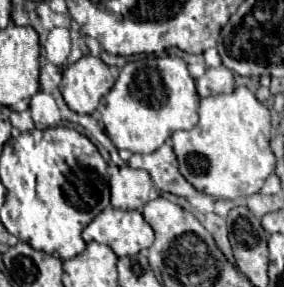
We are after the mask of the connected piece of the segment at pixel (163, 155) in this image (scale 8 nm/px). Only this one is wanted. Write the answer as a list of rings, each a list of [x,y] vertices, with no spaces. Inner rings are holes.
[[[163,144],[151,154],[133,154],[129,158],[131,168],[143,168],[151,174],[155,186],[163,192],[171,192],[183,198],[197,194],[197,190],[179,174],[175,152],[169,144]]]

